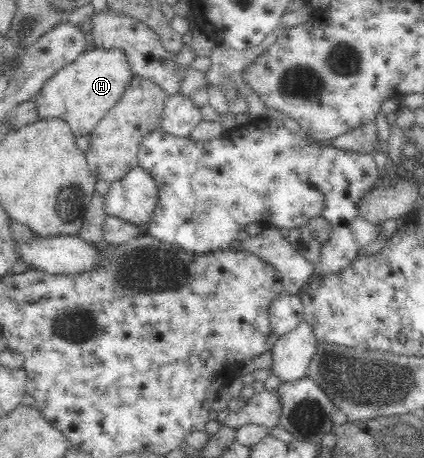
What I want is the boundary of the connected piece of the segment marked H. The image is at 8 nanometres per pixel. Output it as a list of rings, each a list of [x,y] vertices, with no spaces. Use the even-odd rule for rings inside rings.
[[[89,45],[76,60],[56,71],[42,86],[36,95],[39,119],[62,118],[75,137],[90,135],[100,120],[119,104],[135,77],[122,49],[106,50]]]

